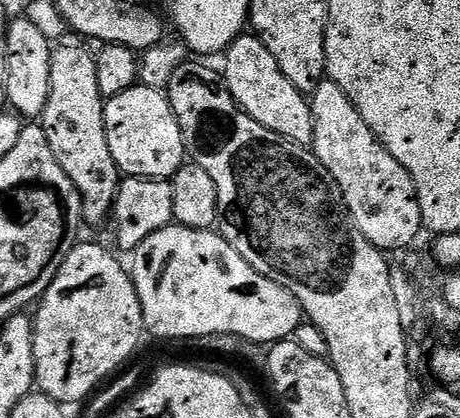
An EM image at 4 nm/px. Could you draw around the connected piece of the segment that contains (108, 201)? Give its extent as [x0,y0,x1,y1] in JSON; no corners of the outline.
[43,46,123,222]

